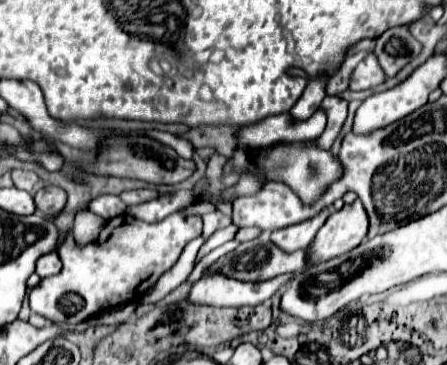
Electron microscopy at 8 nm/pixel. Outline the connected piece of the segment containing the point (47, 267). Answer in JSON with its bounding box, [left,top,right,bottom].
[37,252,61,278]

